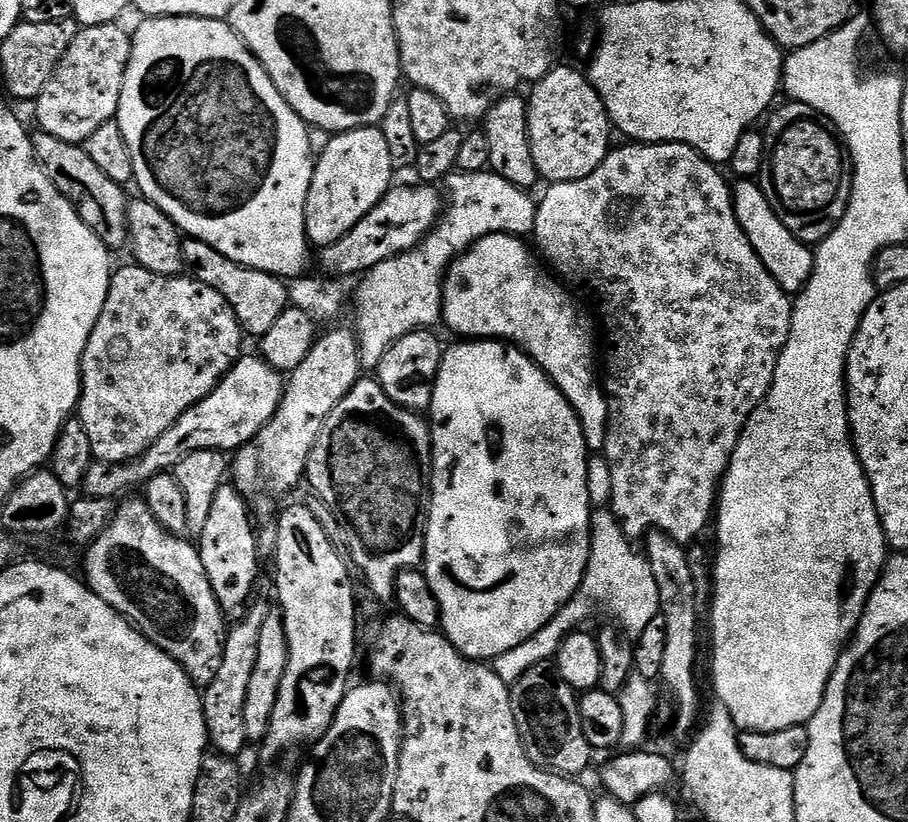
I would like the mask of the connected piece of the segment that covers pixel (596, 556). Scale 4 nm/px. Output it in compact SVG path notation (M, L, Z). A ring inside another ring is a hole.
M611 510L593 511L592 549L583 584L576 595L560 609L559 614L546 626L542 626L542 630L538 630L538 634L526 638L526 642L514 646L514 650L506 650L506 654L496 657L494 667L502 682L514 685L526 674L526 670L549 663L562 646L565 636L587 625L584 623L588 620L588 600L596 608L609 608L620 619L617 621L624 632L634 640L642 634L650 619L648 596L656 608L660 606L661 598L655 591L650 596L650 586L654 585L653 571L648 568L647 555L643 551L636 552L632 544L635 543L622 530Z

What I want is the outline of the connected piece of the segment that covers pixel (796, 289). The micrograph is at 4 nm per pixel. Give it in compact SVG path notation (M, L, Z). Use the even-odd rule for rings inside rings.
M740 178L735 183L731 185L734 210L746 238L750 238L750 246L754 246L758 258L762 258L762 266L770 270L770 274L782 286L784 292L800 293L808 285L812 274L813 249L803 244L794 234L790 234L790 230L786 230L782 218L778 218L755 179Z

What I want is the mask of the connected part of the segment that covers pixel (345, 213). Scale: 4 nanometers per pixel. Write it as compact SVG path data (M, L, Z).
M379 127L335 133L330 146L314 160L304 215L309 245L316 247L317 244L317 249L323 250L338 242L338 238L350 234L350 230L354 230L354 226L358 226L393 187L392 175L390 146L386 146L386 138L382 138Z

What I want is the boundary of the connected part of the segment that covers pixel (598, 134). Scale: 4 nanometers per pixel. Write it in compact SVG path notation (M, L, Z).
M557 66L531 85L530 92L532 96L527 97L528 137L534 166L538 166L541 177L561 184L594 174L610 151L610 121L592 81L583 71Z

